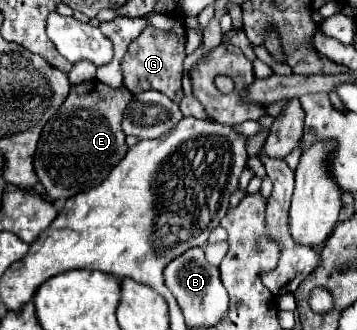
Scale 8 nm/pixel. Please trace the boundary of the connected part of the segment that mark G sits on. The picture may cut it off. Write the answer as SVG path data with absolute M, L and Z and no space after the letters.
M147 26L125 54L123 86L131 90L131 94L157 90L169 96L173 102L181 102L183 98L181 78L183 78L183 60L185 60L183 46L185 46L185 36L173 36L173 32L163 32L163 30L157 30L155 26Z

